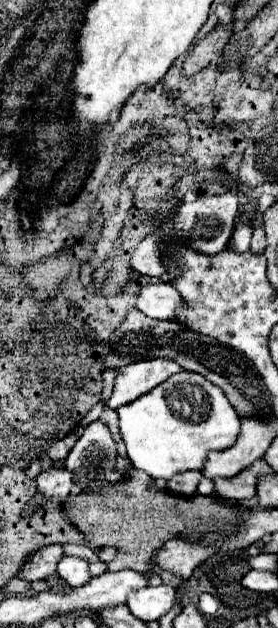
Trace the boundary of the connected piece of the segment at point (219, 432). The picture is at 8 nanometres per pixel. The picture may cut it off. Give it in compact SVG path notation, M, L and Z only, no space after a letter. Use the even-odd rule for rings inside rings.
M191 371L169 377L151 393L135 399L135 403L119 407L117 413L121 437L133 467L165 481L189 469L201 471L207 455L233 447L241 431L241 419L227 401L225 391Z

